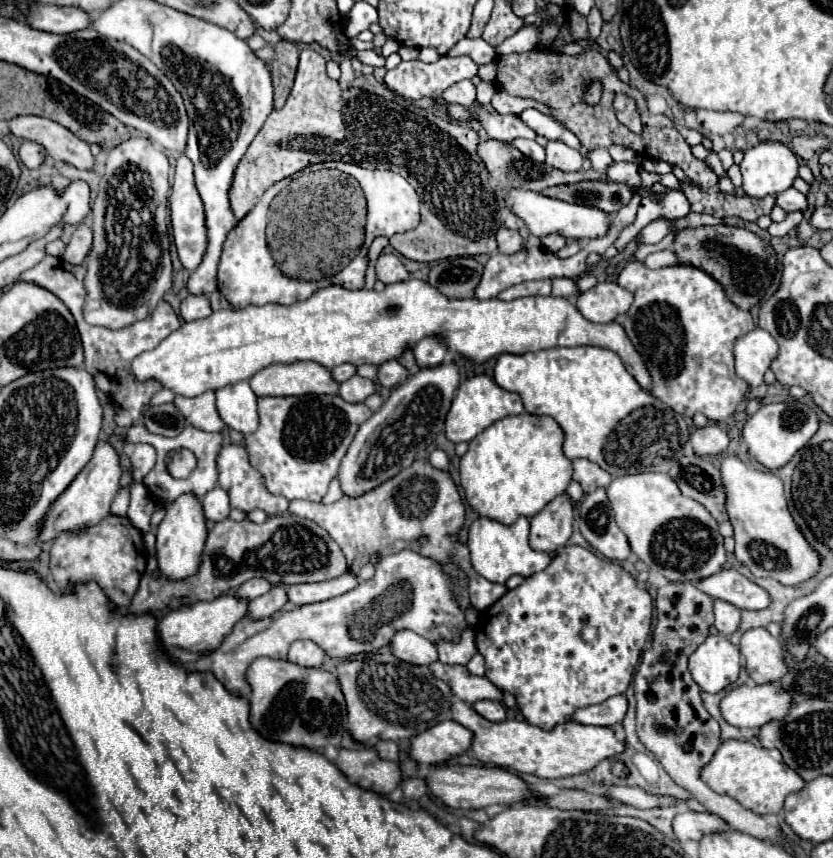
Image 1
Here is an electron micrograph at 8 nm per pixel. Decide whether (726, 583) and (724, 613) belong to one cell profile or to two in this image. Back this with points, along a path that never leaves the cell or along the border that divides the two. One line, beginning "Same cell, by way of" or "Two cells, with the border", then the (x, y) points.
Two cells, with the border (714, 599), (729, 602), (729, 604), (733, 604), (733, 606), (740, 608), (742, 611)

